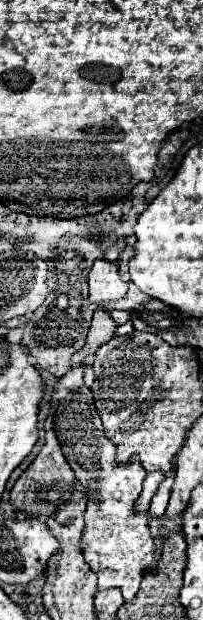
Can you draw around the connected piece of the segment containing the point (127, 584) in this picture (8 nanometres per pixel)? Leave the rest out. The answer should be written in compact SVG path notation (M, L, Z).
M106 436L98 440L58 440L62 452L72 466L76 480L86 494L84 532L80 540L80 552L86 564L98 578L98 588L118 586L125 603L136 597L142 581L142 570L156 562L156 546L148 530L148 512L136 510L136 500L142 492L146 470L134 454L126 464L116 462L116 444Z

